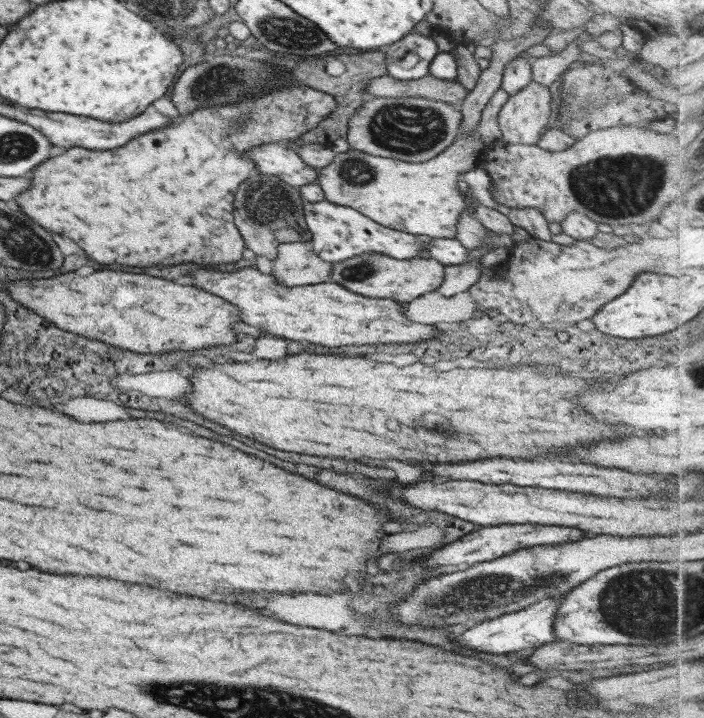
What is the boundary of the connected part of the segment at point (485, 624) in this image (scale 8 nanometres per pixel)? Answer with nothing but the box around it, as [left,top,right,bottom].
[456,596,565,654]

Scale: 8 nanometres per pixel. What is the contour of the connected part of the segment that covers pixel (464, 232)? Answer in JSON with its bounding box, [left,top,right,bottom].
[455,210,513,250]

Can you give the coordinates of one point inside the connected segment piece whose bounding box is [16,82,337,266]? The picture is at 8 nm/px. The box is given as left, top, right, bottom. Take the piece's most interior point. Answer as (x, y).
(139, 204)

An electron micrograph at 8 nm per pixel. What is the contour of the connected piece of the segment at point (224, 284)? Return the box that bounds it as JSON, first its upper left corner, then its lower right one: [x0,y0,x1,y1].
[190,267,441,352]

